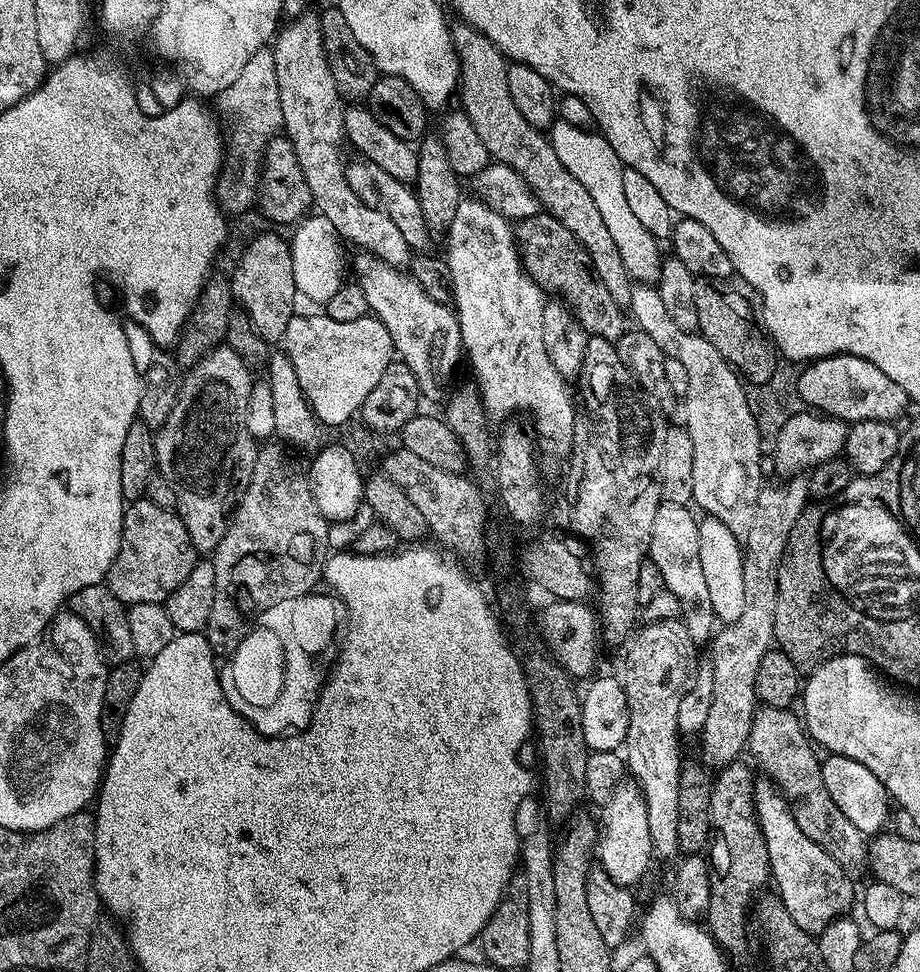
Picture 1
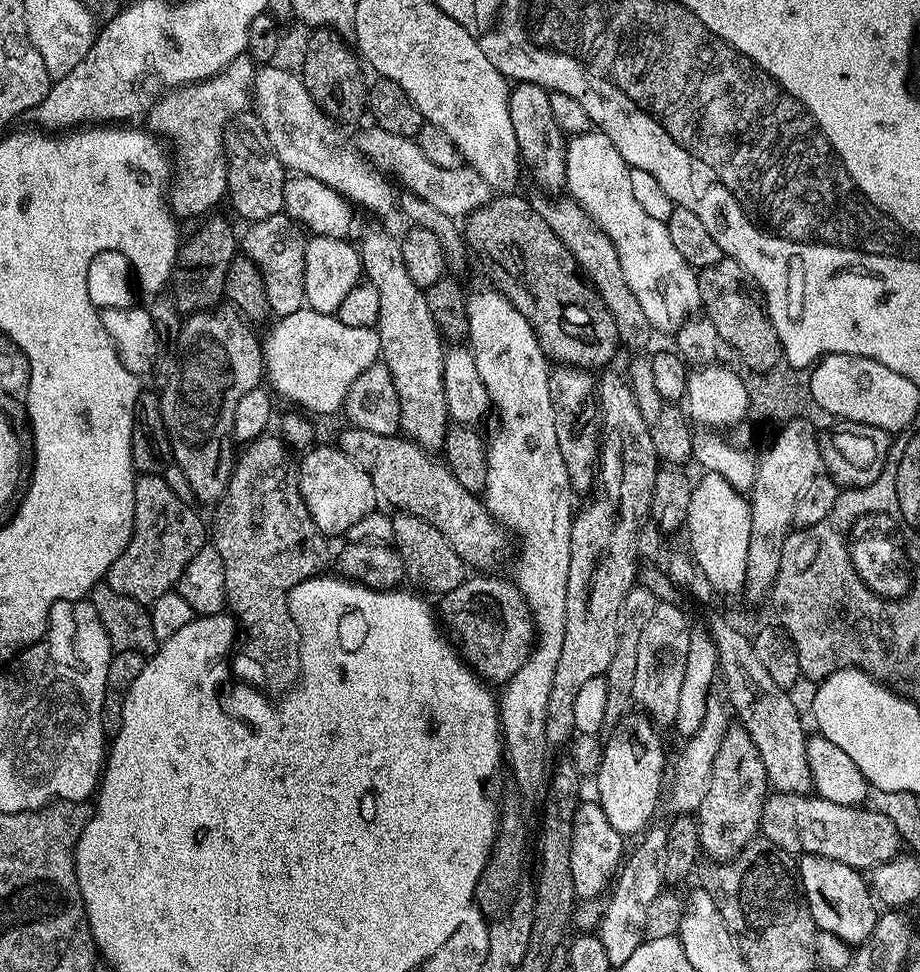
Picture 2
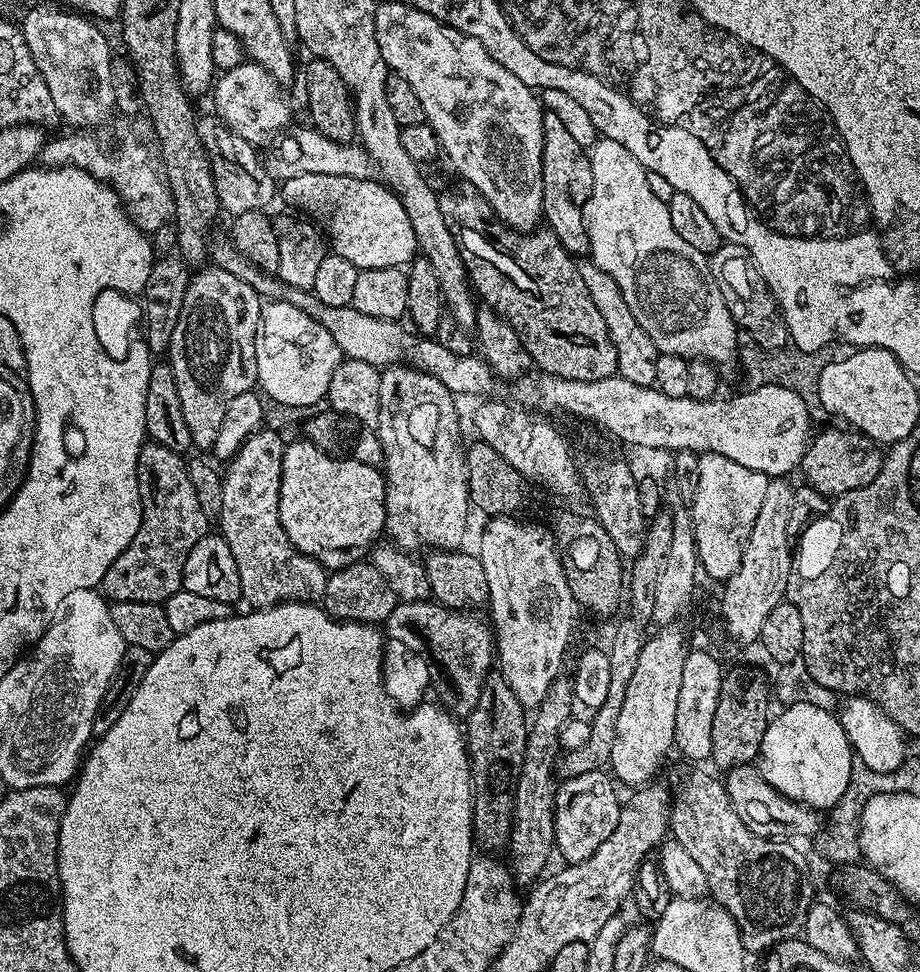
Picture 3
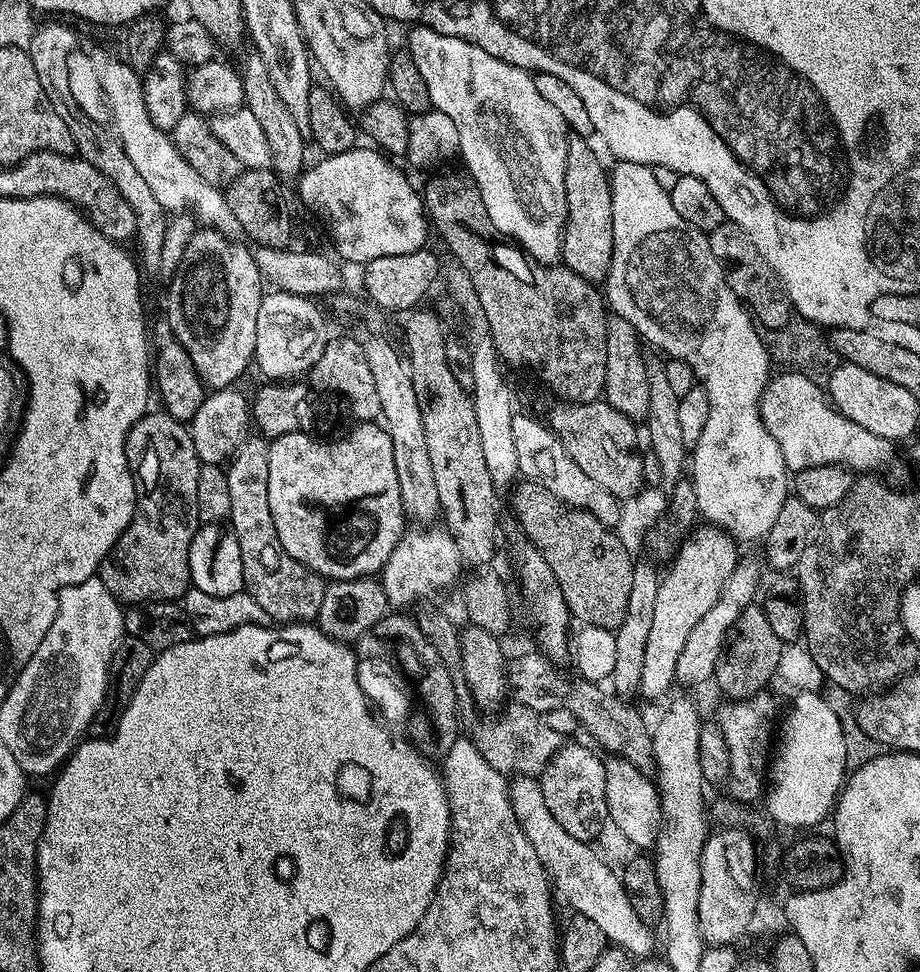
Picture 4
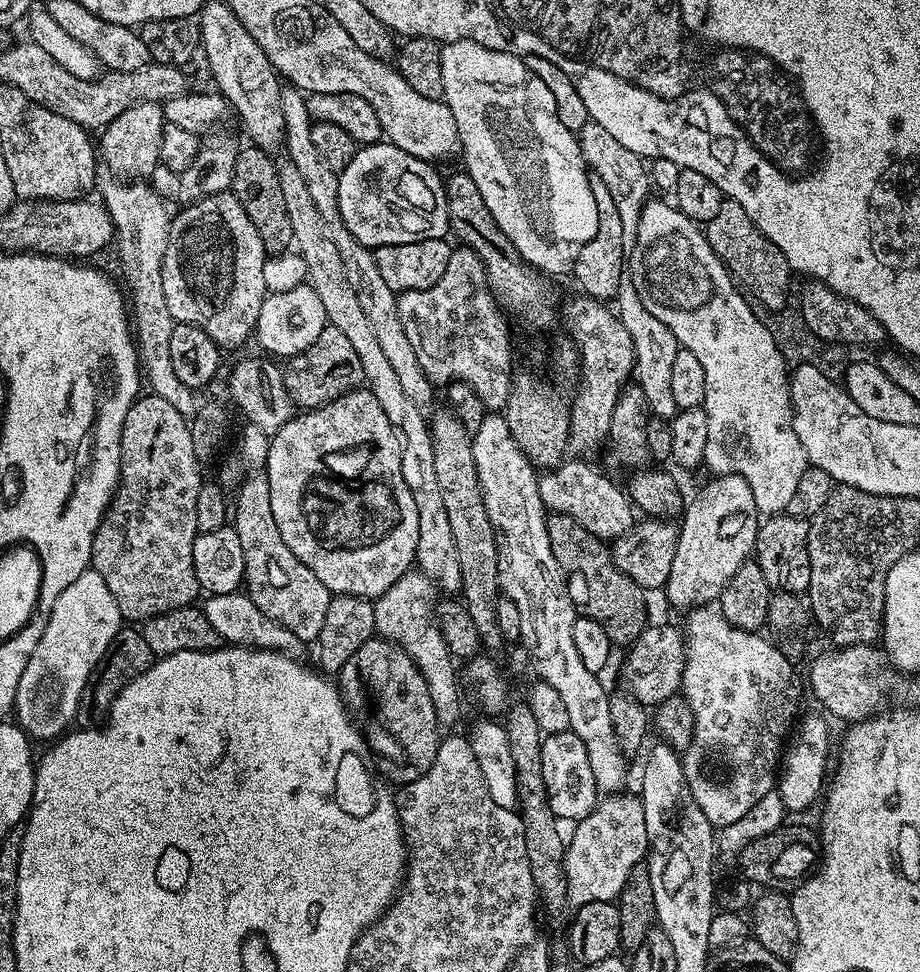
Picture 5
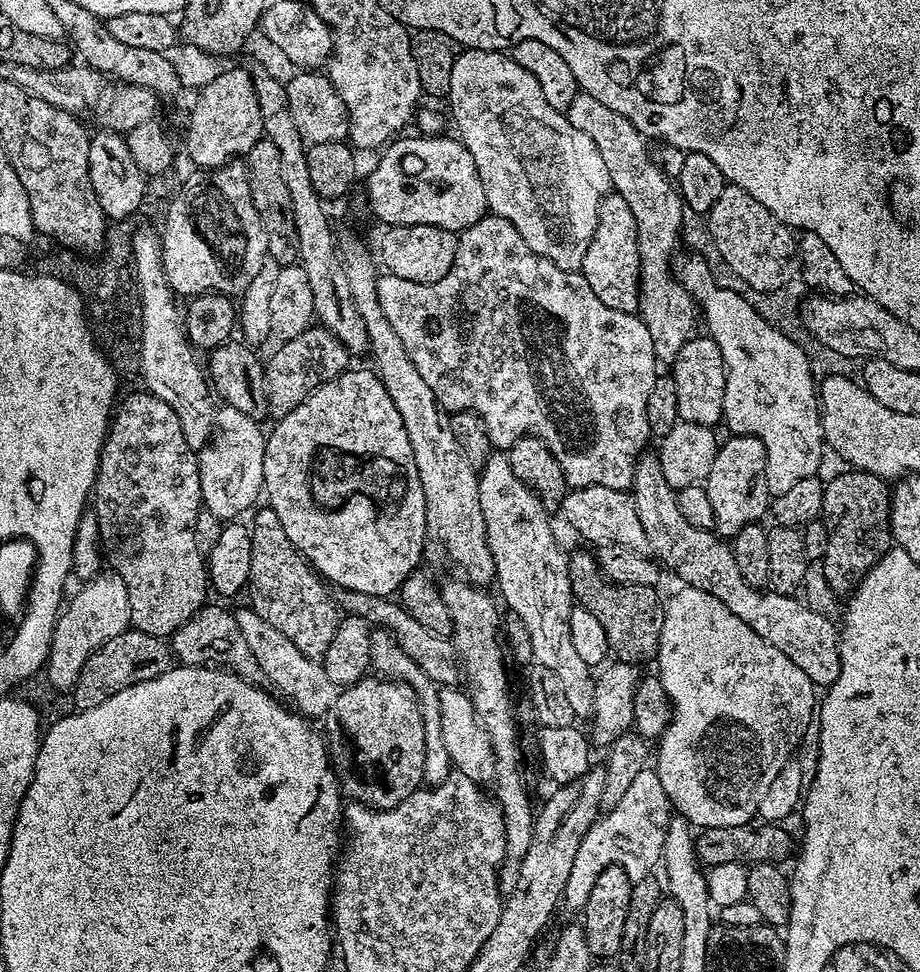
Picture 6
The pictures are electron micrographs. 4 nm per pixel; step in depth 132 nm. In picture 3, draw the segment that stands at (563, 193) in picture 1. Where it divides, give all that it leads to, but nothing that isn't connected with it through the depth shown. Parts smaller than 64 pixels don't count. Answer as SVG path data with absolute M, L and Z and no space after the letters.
M584 258L578 262L579 273L586 285L586 290L593 299L594 306L605 319L606 328L610 330L611 342L615 344L616 371L619 376L626 378L626 382L634 382L634 386L653 387L656 383L656 362L659 356L657 347L646 330L639 325L637 318L630 311L617 282L604 270Z

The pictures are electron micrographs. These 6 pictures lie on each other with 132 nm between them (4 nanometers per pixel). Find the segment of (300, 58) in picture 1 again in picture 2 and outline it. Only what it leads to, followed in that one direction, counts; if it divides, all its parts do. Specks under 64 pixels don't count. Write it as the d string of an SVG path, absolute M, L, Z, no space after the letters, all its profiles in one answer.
M368 228L358 241L363 275L378 289L378 318L375 329L380 333L382 363L394 378L400 403L400 432L421 448L440 450L450 427L444 393L445 341L426 306L424 289L418 287L402 262L400 241L384 228Z

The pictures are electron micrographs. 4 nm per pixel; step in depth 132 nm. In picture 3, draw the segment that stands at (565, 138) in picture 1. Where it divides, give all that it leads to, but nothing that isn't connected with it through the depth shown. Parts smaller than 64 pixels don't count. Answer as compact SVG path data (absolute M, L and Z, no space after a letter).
M597 139L596 145L588 152L588 161L590 162L590 174L592 175L592 189L588 195L588 201L585 202L584 220L588 223L588 244L590 247L590 259L597 264L606 274L614 278L621 290L622 295L626 298L626 303L630 306L630 311L637 318L638 323L646 330L646 334L654 342L659 353L678 354L683 356L685 360L707 360L717 366L728 364L731 360L735 361L738 356L737 347L737 327L734 318L728 309L726 298L722 298L722 290L718 286L718 282L712 273L712 266L709 257L703 252L694 250L694 246L690 246L690 242L686 242L682 238L682 234L678 234L678 230L674 230L674 222L670 222L670 210L667 203L662 198L654 195L654 190L650 190L650 182L648 181L649 171L642 166L642 162L638 162L638 158L634 158L634 154L630 154L630 150L626 150L626 146L622 146L622 142L614 142L613 140Z

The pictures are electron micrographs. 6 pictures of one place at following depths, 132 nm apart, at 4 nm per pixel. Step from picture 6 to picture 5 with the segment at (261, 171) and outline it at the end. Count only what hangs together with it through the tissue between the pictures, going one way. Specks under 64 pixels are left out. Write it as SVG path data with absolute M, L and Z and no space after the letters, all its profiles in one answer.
M255 146L241 147L234 162L234 174L230 191L242 202L242 210L254 222L258 238L262 238L265 253L277 254L293 247L290 217L286 215L286 202L282 198L282 186L278 182L280 173L277 161L269 153Z

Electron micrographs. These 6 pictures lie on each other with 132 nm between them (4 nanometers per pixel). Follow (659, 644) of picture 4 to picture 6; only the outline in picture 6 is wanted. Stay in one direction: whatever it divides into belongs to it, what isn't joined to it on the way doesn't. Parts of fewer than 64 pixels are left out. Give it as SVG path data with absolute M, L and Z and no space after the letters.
M756 436L727 437L729 440L716 449L714 466L710 466L710 474L703 481L706 494L710 498L710 506L714 506L715 531L721 537L731 538L742 526L757 523L760 515L770 508L770 493L766 482L766 450Z

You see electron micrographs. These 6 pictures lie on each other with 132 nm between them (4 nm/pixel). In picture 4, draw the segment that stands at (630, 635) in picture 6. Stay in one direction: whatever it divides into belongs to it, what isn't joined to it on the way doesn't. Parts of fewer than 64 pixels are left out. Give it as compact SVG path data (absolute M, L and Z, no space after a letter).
M532 480L517 483L516 512L520 515L520 528L524 531L527 543L532 544L546 558L546 566L554 570L554 578L562 590L562 598L566 602L573 621L580 620L581 625L602 626L615 629L622 626L622 618L626 618L626 606L630 599L630 586L634 579L634 556L622 546L613 529L607 528L594 514L581 508L571 508L566 502L554 498L550 490L538 486Z

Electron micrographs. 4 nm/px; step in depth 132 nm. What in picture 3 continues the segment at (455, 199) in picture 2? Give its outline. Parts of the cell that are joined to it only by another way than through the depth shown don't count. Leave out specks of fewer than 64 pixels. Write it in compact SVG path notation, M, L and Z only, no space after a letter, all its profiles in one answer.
M311 126L295 128L293 127L287 134L281 135L275 141L276 149L266 156L266 167L273 180L283 182L290 178L298 178L298 174L334 174L359 180L367 180L373 175L372 160L366 149L359 143L334 142Z

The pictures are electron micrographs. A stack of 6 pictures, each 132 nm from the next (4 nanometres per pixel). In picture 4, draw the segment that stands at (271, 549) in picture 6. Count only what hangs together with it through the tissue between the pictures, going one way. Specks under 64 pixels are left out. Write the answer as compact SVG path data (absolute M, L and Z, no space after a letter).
M249 435L240 443L232 459L227 461L231 497L228 520L233 534L238 538L238 550L242 550L244 587L254 602L258 602L258 606L270 614L273 622L307 624L320 615L326 580L317 572L302 566L302 562L290 558L290 554L282 550L282 542L278 542L278 530L274 530L274 518L270 518L268 446L269 441L263 435Z

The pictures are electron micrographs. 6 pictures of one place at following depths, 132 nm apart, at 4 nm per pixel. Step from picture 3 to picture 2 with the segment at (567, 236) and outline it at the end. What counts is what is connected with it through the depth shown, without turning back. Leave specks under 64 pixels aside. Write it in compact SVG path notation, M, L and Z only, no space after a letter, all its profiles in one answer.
M517 83L508 94L508 109L514 132L518 138L520 158L525 169L532 168L532 176L548 194L560 194L566 188L566 133L558 126L550 107L549 91L537 84Z

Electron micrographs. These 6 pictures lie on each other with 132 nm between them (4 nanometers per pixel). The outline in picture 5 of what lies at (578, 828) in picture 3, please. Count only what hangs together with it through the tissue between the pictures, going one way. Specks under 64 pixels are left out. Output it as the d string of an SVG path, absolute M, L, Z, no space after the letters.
M571 730L562 734L550 734L540 741L542 758L542 782L546 786L548 805L557 821L579 822L595 810L598 803L598 789L594 773L590 770L590 757L586 754L586 742Z

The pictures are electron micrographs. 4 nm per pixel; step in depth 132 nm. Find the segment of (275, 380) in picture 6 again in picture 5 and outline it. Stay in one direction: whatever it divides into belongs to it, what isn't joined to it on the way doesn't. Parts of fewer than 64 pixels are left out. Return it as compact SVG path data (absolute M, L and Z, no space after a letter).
M331 326L324 328L314 341L314 346L306 346L302 354L291 357L283 369L284 389L290 394L297 409L320 408L324 404L335 404L341 396L356 391L364 384L362 362L358 362L358 353L342 330Z

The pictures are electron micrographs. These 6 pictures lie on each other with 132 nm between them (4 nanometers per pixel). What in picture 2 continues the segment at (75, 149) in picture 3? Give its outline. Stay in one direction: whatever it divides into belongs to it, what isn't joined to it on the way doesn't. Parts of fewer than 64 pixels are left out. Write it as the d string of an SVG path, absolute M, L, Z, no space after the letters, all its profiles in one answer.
M239 56L209 80L199 80L196 84L165 92L147 112L147 127L157 137L172 139L174 179L166 199L177 217L203 217L215 209L212 207L220 199L223 201L227 197L228 155L224 152L224 131L233 120L249 111L256 69L251 56Z

